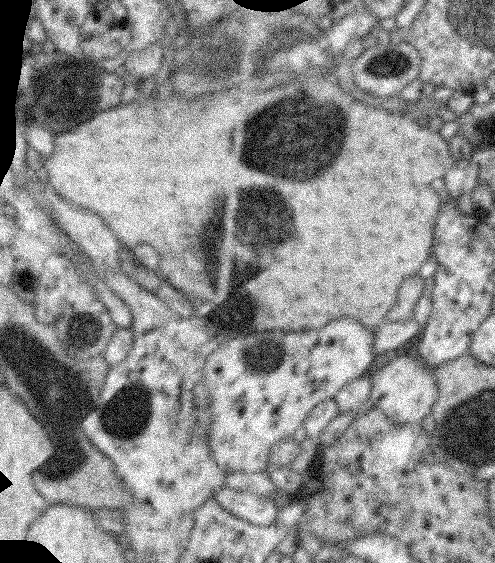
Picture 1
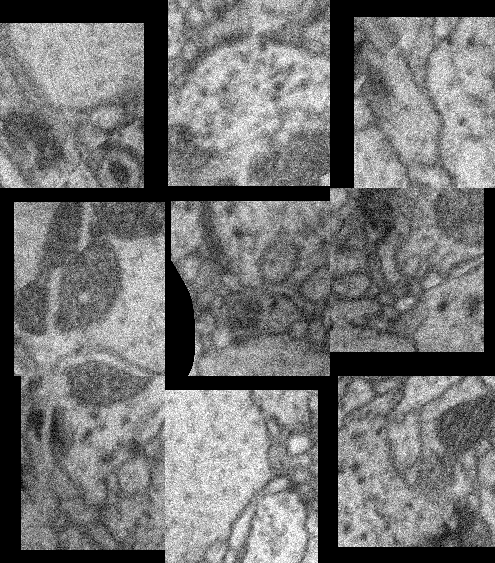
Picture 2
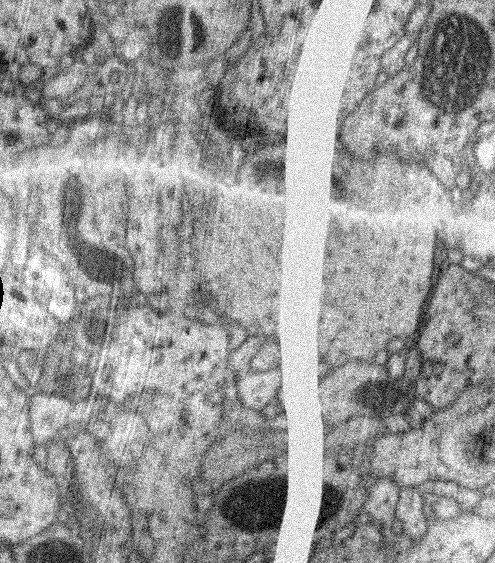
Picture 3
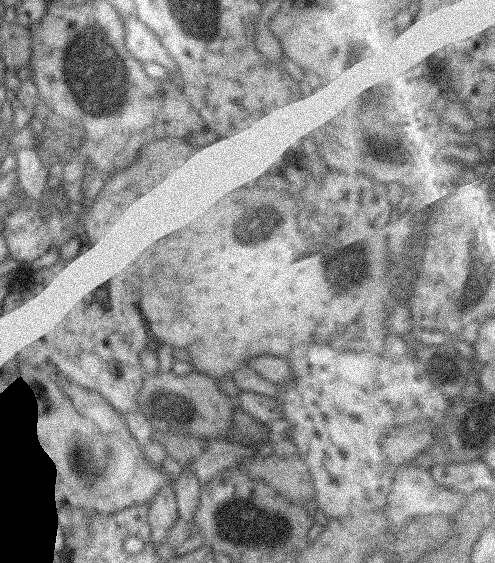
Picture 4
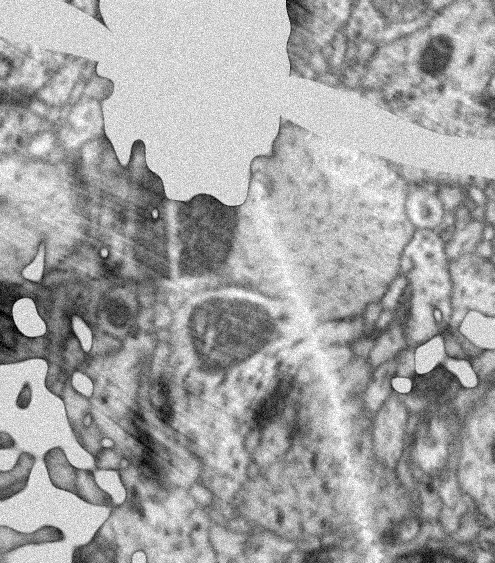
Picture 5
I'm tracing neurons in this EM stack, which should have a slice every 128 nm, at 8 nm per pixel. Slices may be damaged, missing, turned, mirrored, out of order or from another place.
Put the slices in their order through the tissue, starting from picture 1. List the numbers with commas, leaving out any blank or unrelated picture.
1, 2, 5, 4, 3

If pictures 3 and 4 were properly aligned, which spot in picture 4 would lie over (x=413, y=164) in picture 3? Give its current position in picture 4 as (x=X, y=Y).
(x=138, y=165)

